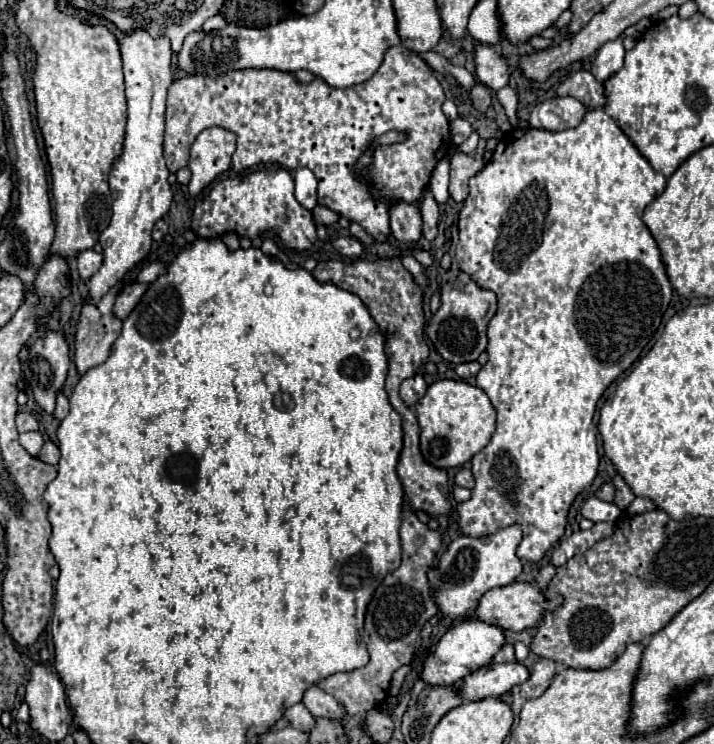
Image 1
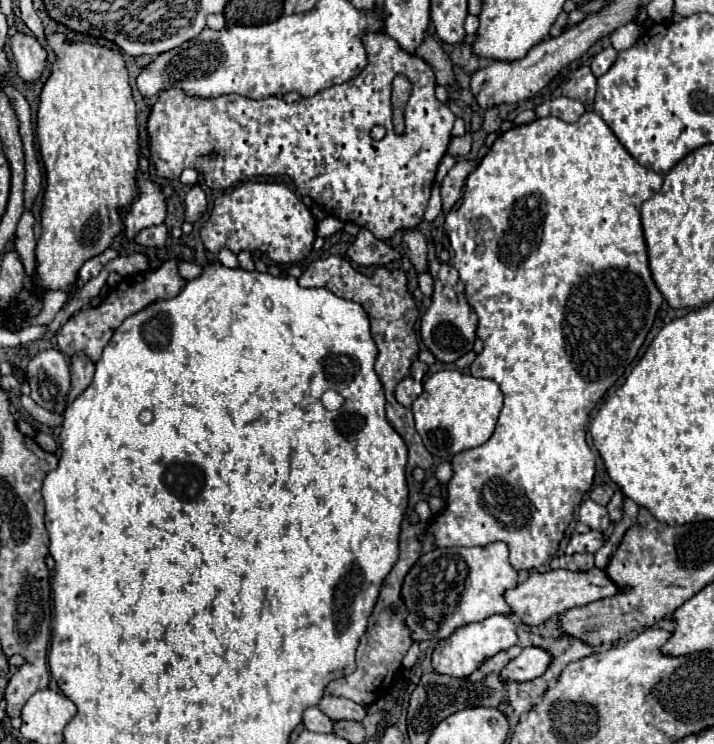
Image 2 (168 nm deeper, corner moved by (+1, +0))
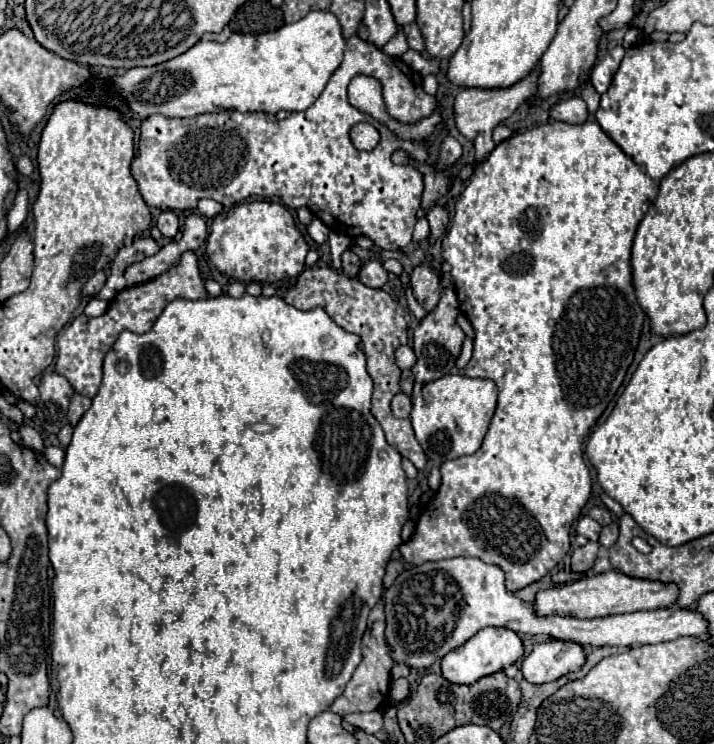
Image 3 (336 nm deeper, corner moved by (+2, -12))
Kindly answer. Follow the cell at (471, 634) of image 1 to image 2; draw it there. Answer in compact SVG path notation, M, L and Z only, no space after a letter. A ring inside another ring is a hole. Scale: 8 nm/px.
M495 614L485 618L483 622L475 622L475 624L467 624L459 630L455 630L449 638L441 640L435 650L433 650L433 668L439 674L447 674L447 676L455 676L455 678L467 678L471 676L487 658L495 656L501 650L511 648L513 644L517 644L517 634L515 634L515 624L509 616L503 614Z

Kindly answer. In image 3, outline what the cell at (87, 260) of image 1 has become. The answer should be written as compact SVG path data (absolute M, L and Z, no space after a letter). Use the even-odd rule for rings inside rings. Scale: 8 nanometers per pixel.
M96 272L86 284L84 284L84 290L82 290L82 294L84 296L92 296L94 292L98 292L100 288L102 288L102 284L106 282L106 274L104 272Z

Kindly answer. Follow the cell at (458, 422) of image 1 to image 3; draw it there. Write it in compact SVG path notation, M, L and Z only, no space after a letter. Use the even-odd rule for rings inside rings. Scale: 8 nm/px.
M448 374L422 386L422 402L424 406L414 408L410 414L412 428L424 454L432 462L442 464L466 454L474 454L482 446L490 420L496 412L498 388L492 380Z

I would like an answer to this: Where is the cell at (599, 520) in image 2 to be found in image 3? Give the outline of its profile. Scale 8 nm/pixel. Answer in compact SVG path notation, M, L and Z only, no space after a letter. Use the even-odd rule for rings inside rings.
M582 516L582 518L578 520L578 526L576 526L576 532L582 534L582 536L586 536L586 538L592 540L592 542L598 542L600 530L602 530L602 526L600 526L596 520L592 520L590 516Z

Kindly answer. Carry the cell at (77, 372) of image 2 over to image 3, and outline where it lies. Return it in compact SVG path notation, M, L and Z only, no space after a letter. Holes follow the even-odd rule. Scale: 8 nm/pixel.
M74 394L72 400L70 400L70 408L68 408L68 420L72 426L76 426L76 422L80 420L80 416L90 408L92 400L88 396L82 396L82 394Z

